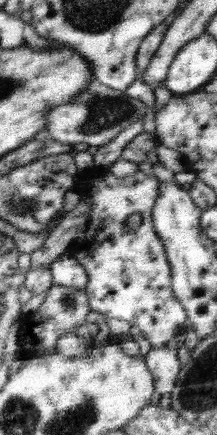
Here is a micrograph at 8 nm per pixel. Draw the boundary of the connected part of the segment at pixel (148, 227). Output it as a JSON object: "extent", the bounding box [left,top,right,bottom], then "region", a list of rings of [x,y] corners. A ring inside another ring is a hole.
{"extent":[74,170,187,348],"region":[[[142,170],[122,178],[114,177],[110,171],[108,174],[104,174],[103,171],[93,171],[90,180],[83,180],[83,184],[77,191],[83,197],[88,197],[92,206],[90,206],[90,221],[84,230],[84,235],[79,238],[80,247],[84,251],[82,249],[78,253],[74,251],[74,259],[87,270],[88,283],[85,291],[91,299],[92,311],[103,313],[107,319],[130,322],[132,326],[138,327],[144,338],[152,344],[152,348],[163,347],[162,343],[168,344],[170,339],[178,335],[180,329],[184,327],[187,310],[174,298],[174,290],[170,286],[172,267],[163,247],[163,240],[156,233],[154,226],[154,209],[158,203],[160,181],[155,175],[147,175]],[[134,213],[142,217],[142,222],[136,229],[128,230],[126,219]]]}

